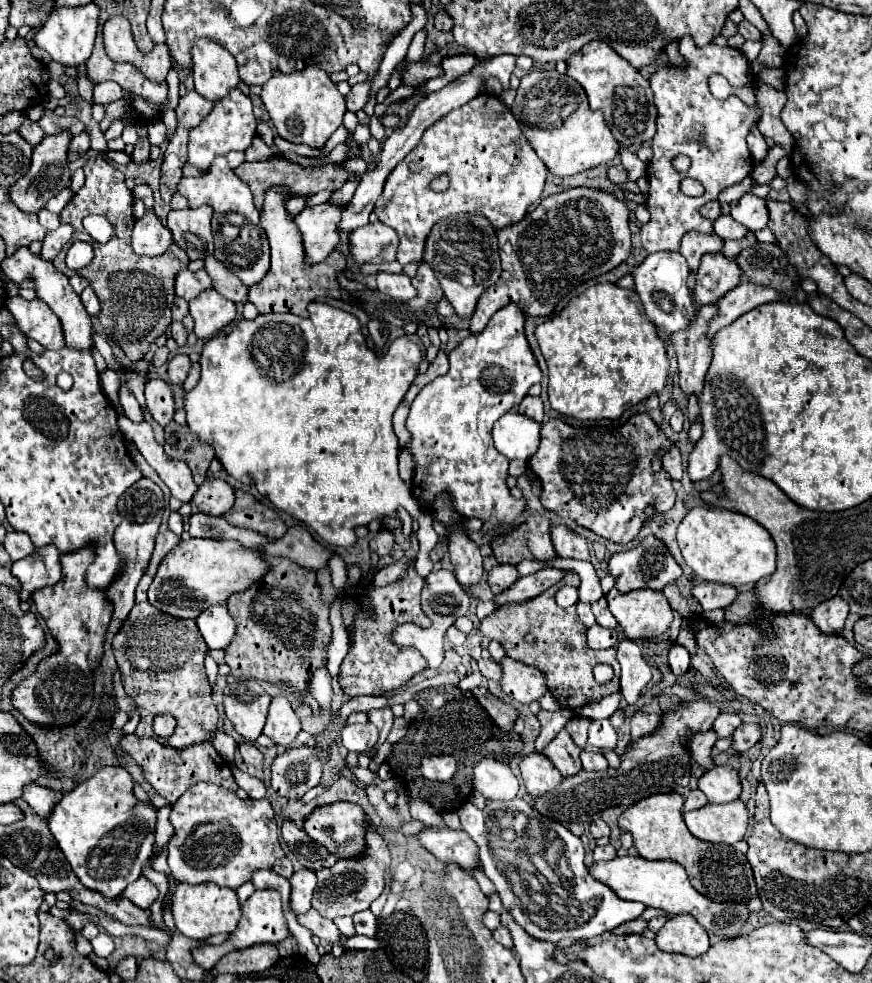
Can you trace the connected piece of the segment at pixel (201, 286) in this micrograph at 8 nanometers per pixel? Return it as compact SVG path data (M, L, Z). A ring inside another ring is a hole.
M186 268L186 270L180 270L176 274L174 290L176 290L176 296L180 296L184 300L192 300L196 294L200 294L206 288L212 288L212 282L210 282L210 278L208 278L208 274L204 270L190 272Z

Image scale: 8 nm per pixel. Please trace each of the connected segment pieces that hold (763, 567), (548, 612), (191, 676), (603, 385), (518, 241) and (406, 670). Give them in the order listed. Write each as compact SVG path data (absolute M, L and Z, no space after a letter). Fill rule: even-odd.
M696 506L678 526L678 546L686 564L704 580L726 586L756 584L776 570L776 546L764 526L746 514L726 508Z
M566 570L564 578L558 584L554 584L552 588L548 588L546 592L542 592L540 596L526 600L526 602L520 602L520 604L514 604L514 606L498 608L494 614L486 616L480 622L480 630L488 640L498 640L510 658L526 662L526 664L542 670L548 678L548 682L546 682L548 690L560 702L560 706L576 710L576 708L584 706L586 700L590 700L590 698L604 698L604 696L620 690L620 684L618 684L620 664L616 660L616 648L590 650L586 646L586 630L588 628L580 622L578 614L574 614L574 608L564 610L554 600L556 592L562 586L578 588L580 586L578 574L574 570ZM526 634L534 634L536 642L526 644L524 642ZM596 664L608 664L614 668L614 678L610 684L598 686L594 682L592 670Z
M169 505L165 506L163 513L162 524L156 534L154 554L150 558L146 574L136 588L136 604L118 634L114 636L112 648L118 662L118 670L122 674L124 688L140 706L140 724L136 728L136 734L144 738L154 738L154 716L160 712L168 712L176 718L176 750L186 750L188 746L210 742L214 738L218 730L218 712L212 702L212 686L204 670L204 654L208 646L204 646L204 638L200 638L196 622L172 618L150 606L146 598L146 590L156 574L160 560L180 540L180 536L176 536L168 526Z
M594 284L580 296L572 298L568 306L554 318L536 328L536 338L548 364L548 396L550 406L576 420L618 418L626 408L660 392L668 382L668 346L658 336L658 328L644 314L642 302L634 290L618 288L616 284Z
M570 188L560 194L544 198L534 212L522 218L520 224L498 230L502 274L498 282L480 296L470 320L470 330L480 332L488 324L490 316L510 302L518 304L528 316L550 316L556 302L564 298L570 290L578 288L588 278L596 278L600 274L610 272L612 268L616 268L628 258L632 246L628 218L630 218L630 210L626 202L618 200L612 192L598 190L598 188Z
M414 562L408 564L404 576L394 584L388 584L384 588L372 588L372 586L366 586L366 584L356 586L356 596L360 596L360 594L370 596L376 618L370 620L362 610L356 616L354 644L350 646L346 658L342 660L340 676L338 676L340 686L348 696L352 696L352 698L362 696L362 694L380 696L384 692L400 688L412 676L426 670L428 664L426 664L426 660L422 658L422 654L416 648L400 648L392 640L392 634L394 634L396 626L400 626L400 624L412 622L412 624L416 624L420 628L430 626L428 616L420 608L420 592L422 592L422 588L424 588L424 578L420 578L416 574Z

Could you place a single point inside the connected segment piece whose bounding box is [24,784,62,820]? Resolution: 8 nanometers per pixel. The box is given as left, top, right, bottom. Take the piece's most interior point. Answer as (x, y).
(41, 799)

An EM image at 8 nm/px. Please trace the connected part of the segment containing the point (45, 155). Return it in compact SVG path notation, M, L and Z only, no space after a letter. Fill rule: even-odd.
M62 132L58 136L46 136L38 146L34 146L34 156L32 156L32 164L30 164L28 174L22 176L18 182L14 182L8 188L10 200L22 212L38 214L50 198L54 198L60 190L64 190L68 186L68 182L70 182L70 170L68 170L68 164L66 164L68 142L70 142L70 134Z

